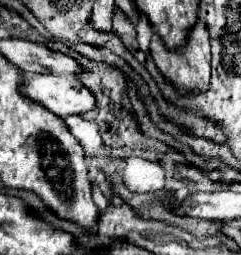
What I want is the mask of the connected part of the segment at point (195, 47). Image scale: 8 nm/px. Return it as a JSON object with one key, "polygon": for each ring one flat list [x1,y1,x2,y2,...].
{"polygon":[[198,20,192,28,190,34,186,36,186,44,182,48,166,48,166,44,162,44,162,38,158,34,152,36,150,42,150,54,156,62,156,66,160,68,160,72,176,84,176,88,180,88,180,92,194,92,194,90,206,90,208,88,208,80,210,80,210,36,206,32,206,24,202,24,202,20]]}

